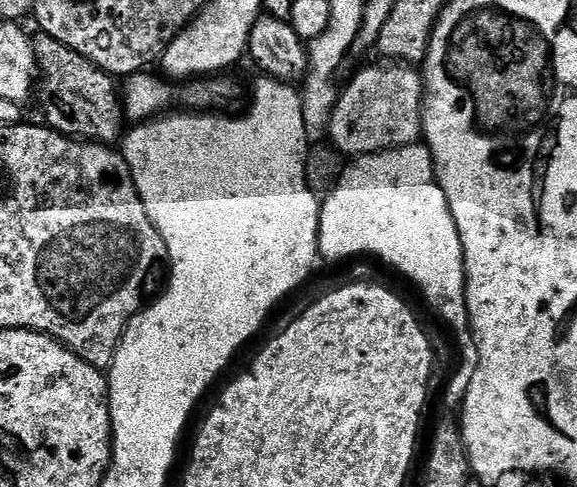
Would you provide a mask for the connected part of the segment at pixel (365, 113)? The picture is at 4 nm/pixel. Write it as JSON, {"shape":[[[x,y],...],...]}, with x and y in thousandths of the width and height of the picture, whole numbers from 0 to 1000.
{"shape":[[[669,133],[676,138],[634,138],[607,172],[591,181],[586,211],[575,232],[570,292],[600,322],[650,318],[653,310],[678,310],[681,302],[709,302],[733,283],[731,214],[735,162],[711,133]]]}

